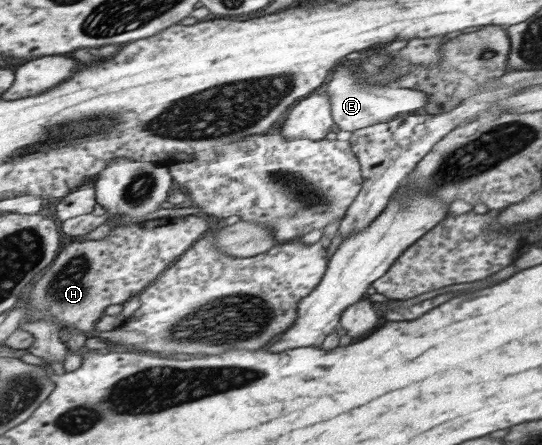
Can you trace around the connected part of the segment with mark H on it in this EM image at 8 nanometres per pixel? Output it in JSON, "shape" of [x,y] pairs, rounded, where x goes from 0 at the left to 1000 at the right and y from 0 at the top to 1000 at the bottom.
{"shape":[[[343,485],[332,497],[314,497],[314,506],[295,501],[251,501],[251,503],[214,503],[207,521],[188,539],[161,535],[146,542],[127,537],[122,553],[114,557],[107,582],[89,602],[85,616],[77,618],[70,634],[57,647],[55,708],[54,721],[77,721],[77,717],[96,717],[114,726],[116,735],[129,735],[137,726],[140,739],[162,744],[162,726],[173,742],[181,721],[196,710],[199,690],[240,676],[247,663],[258,663],[271,645],[282,640],[306,607],[310,596],[321,591],[328,573],[336,573],[356,548],[373,533],[373,524],[384,515],[384,501],[373,485]]]}

